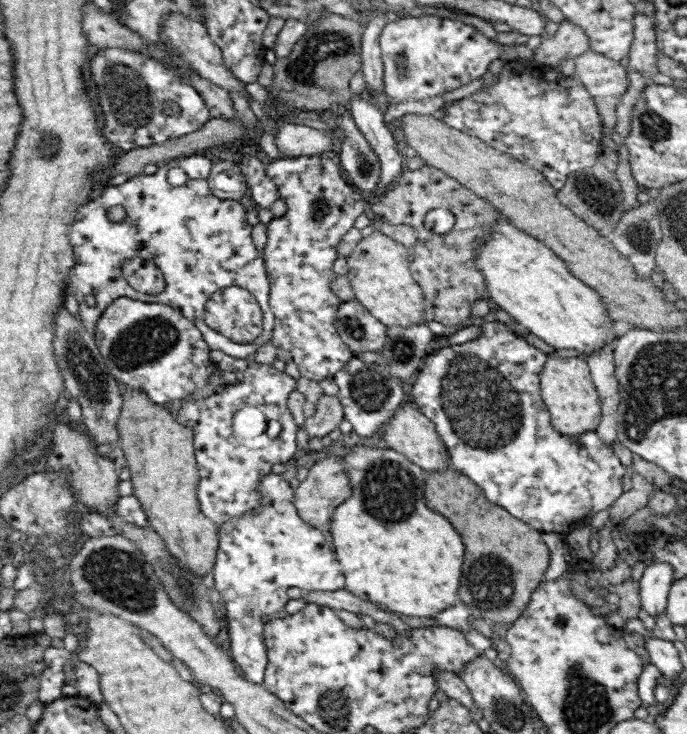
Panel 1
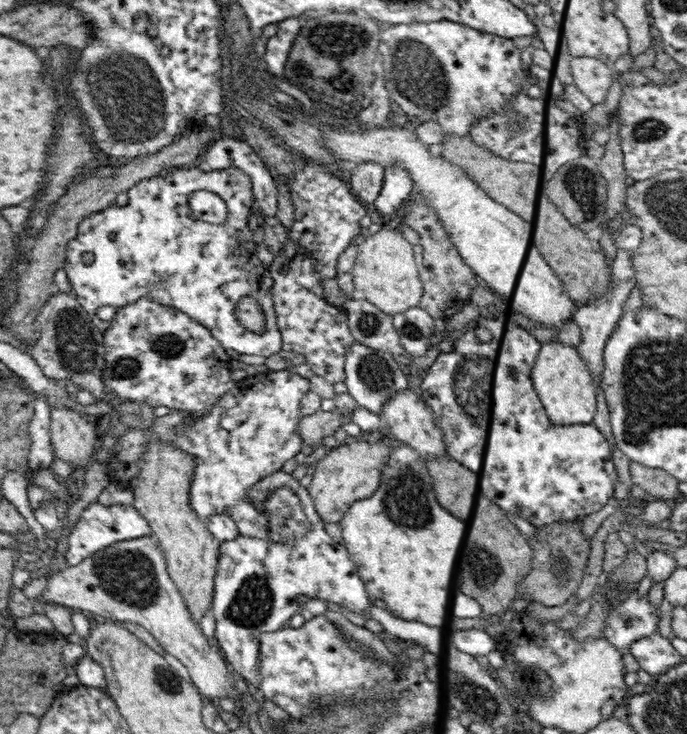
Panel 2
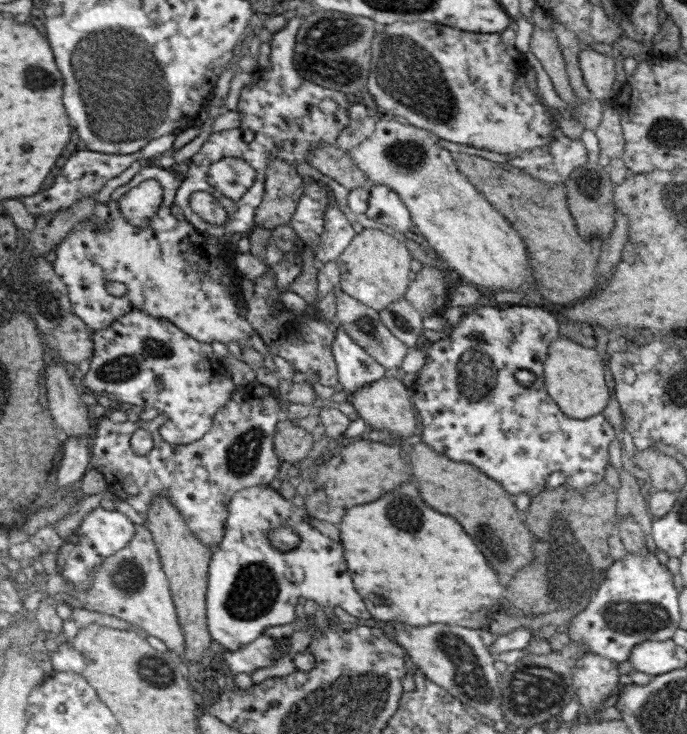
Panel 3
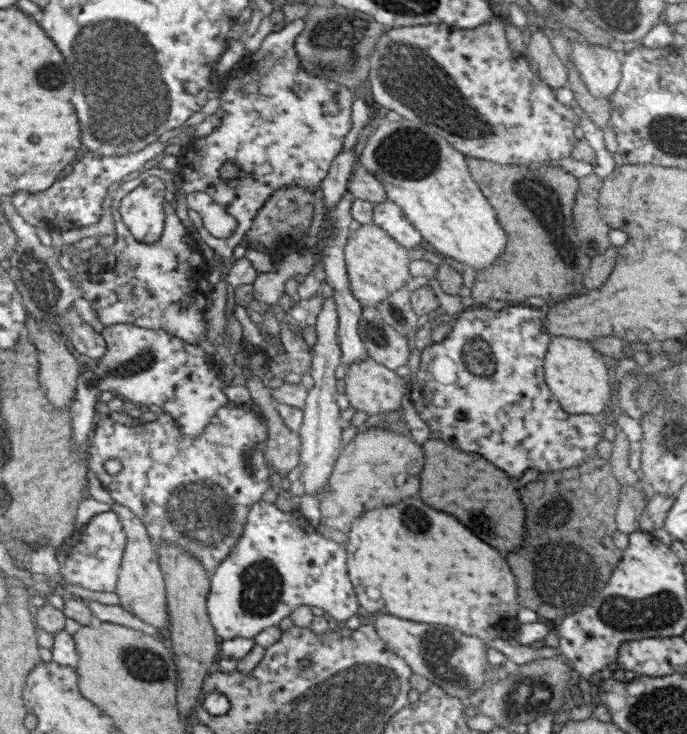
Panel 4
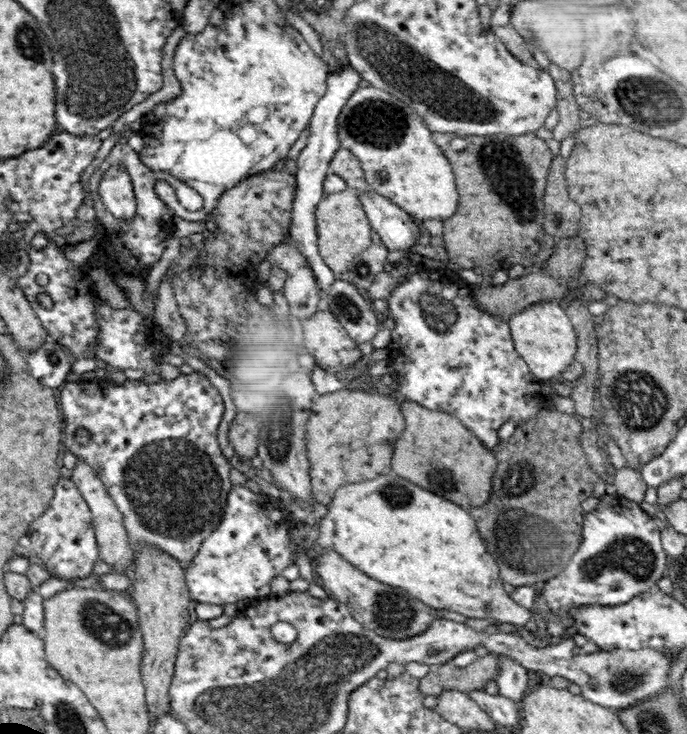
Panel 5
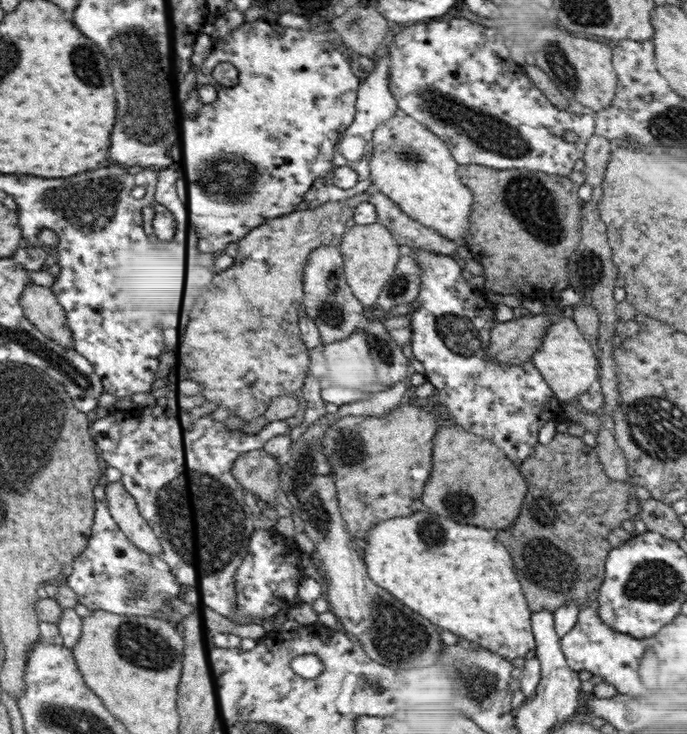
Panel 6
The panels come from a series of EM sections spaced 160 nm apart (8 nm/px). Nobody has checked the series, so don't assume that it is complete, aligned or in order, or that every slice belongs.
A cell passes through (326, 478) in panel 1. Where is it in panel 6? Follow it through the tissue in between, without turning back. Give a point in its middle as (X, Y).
(380, 463)

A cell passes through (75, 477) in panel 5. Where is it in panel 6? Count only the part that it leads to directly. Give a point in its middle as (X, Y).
(120, 505)

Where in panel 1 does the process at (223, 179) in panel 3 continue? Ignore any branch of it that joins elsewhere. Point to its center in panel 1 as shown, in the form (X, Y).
(201, 244)

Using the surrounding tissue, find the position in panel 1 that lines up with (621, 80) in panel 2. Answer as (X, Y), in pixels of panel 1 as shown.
(629, 77)

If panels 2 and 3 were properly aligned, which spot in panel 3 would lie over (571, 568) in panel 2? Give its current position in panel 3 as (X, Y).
(579, 566)

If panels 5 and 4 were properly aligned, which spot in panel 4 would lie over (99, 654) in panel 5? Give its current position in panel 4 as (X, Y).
(128, 683)

